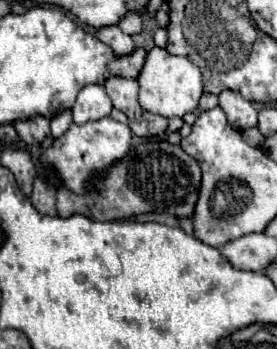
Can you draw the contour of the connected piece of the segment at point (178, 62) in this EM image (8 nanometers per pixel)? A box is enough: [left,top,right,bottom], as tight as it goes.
[138,47,202,117]

